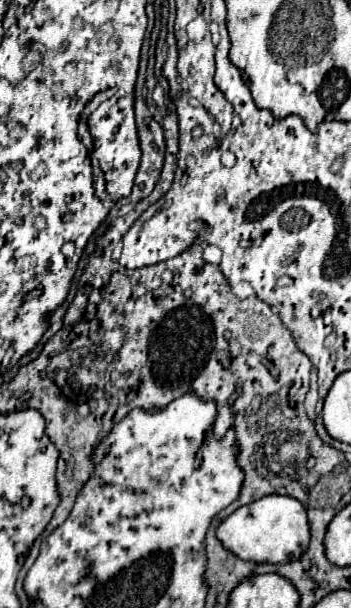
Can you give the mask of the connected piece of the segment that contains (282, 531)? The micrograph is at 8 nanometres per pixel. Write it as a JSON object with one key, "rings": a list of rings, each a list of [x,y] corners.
{"rings":[[[268,494],[224,518],[216,528],[216,538],[226,550],[234,552],[242,560],[252,560],[258,564],[294,560],[300,552],[304,552],[310,540],[306,508],[292,496]]]}

